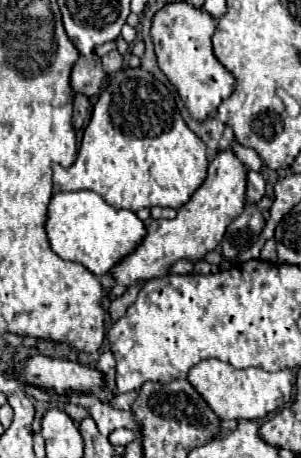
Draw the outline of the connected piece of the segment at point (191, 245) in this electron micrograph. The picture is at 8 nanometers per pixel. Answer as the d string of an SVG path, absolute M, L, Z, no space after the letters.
M221 150L213 156L209 164L209 174L203 186L193 194L193 198L179 208L175 220L153 220L147 228L147 236L137 246L133 254L129 254L121 264L117 264L111 272L115 278L115 286L109 290L109 298L119 298L131 284L137 280L153 280L167 276L173 262L181 258L189 258L193 262L201 260L205 252L215 250L215 246L223 240L223 234L231 220L235 220L245 208L245 186L247 186L247 168L235 156L233 150Z

